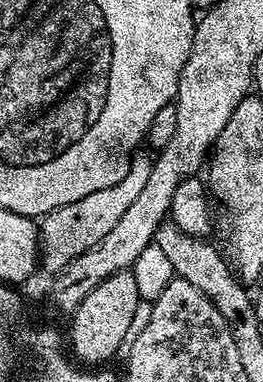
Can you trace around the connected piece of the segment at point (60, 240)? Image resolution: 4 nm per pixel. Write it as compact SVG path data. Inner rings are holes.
M134 153L127 176L119 180L119 184L111 184L111 188L99 188L99 192L91 192L91 196L83 196L75 204L63 204L55 208L50 214L44 215L39 222L39 258L47 269L52 272L60 272L66 266L72 264L73 259L80 256L82 250L90 250L119 220L123 220L123 214L127 208L131 208L147 185L147 176L151 176L153 158L150 155Z

